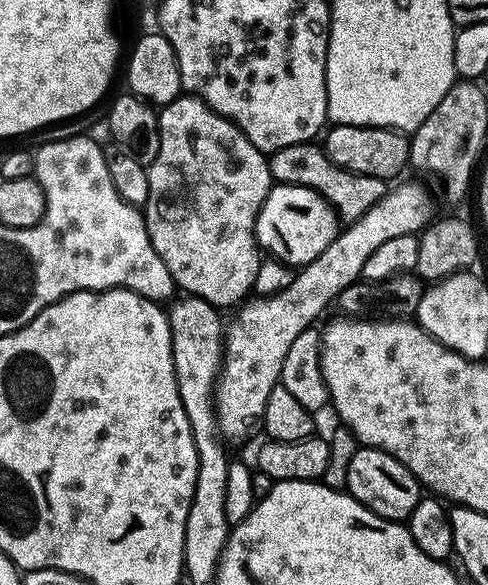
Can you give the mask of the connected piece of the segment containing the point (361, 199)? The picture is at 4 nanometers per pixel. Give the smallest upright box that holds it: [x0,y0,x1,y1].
[268,141,387,223]

